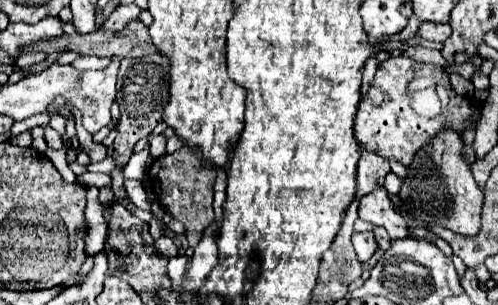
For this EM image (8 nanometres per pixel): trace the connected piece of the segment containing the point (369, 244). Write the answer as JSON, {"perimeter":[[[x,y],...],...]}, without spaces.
{"perimeter":[[[354,233],[352,235],[352,245],[354,245],[354,249],[358,253],[358,259],[362,263],[366,263],[378,249],[374,233]]]}

